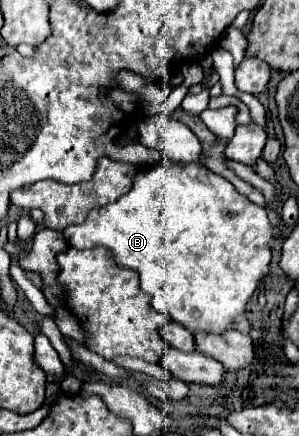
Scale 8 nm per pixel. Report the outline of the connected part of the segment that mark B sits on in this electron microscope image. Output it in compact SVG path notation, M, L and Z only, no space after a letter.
M163 161L149 171L137 173L127 195L111 205L91 209L85 223L65 227L63 235L75 249L93 249L101 245L109 249L119 267L137 271L141 289L153 299L151 305L191 333L223 333L233 325L235 317L245 311L259 281L269 273L269 241L273 237L273 227L263 207L253 205L247 197L237 193L229 181L215 175L205 165Z

